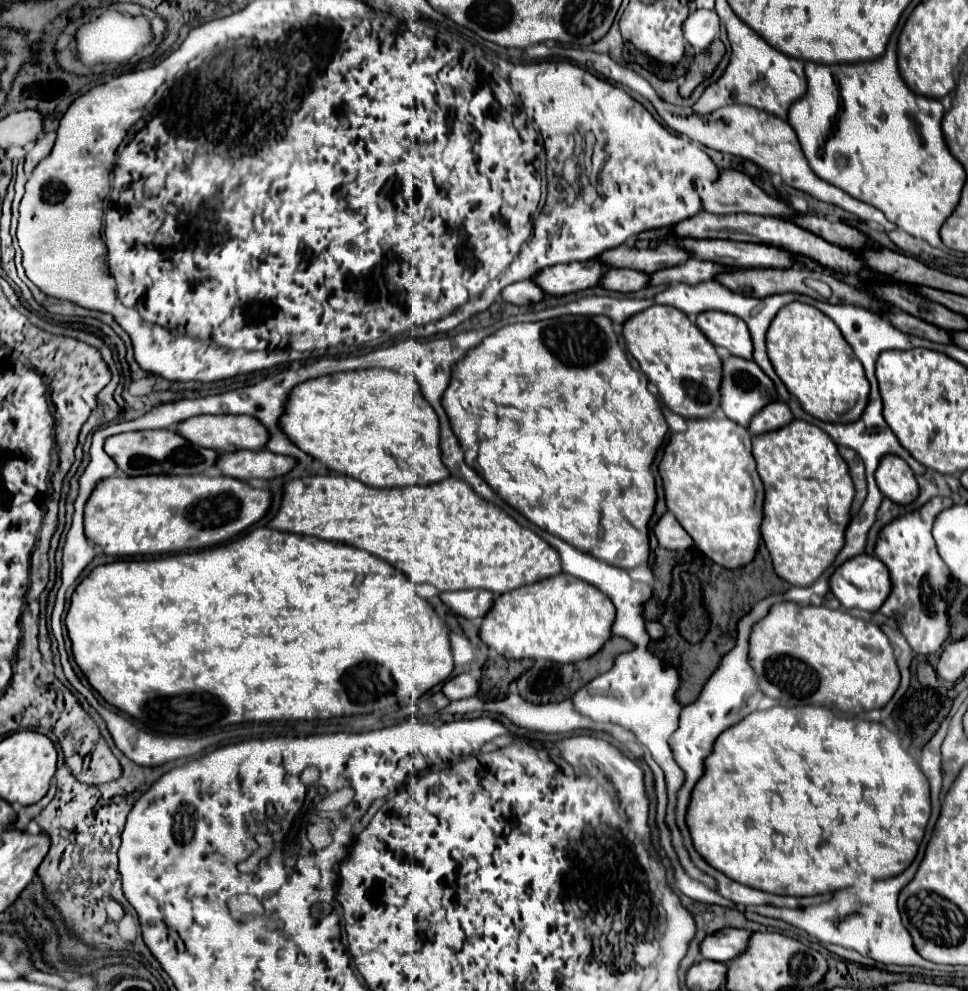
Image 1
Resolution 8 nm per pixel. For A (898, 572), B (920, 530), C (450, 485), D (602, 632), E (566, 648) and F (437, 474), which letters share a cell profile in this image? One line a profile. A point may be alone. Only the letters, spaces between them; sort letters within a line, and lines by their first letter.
A B
C
D E
F

